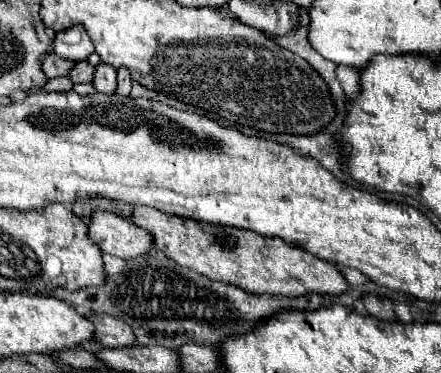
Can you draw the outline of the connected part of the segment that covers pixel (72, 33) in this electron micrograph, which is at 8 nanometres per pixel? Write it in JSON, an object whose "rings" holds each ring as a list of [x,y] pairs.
{"rings":[[[81,26],[61,30],[55,36],[55,54],[67,56],[69,60],[85,60],[93,52],[93,42]]]}

